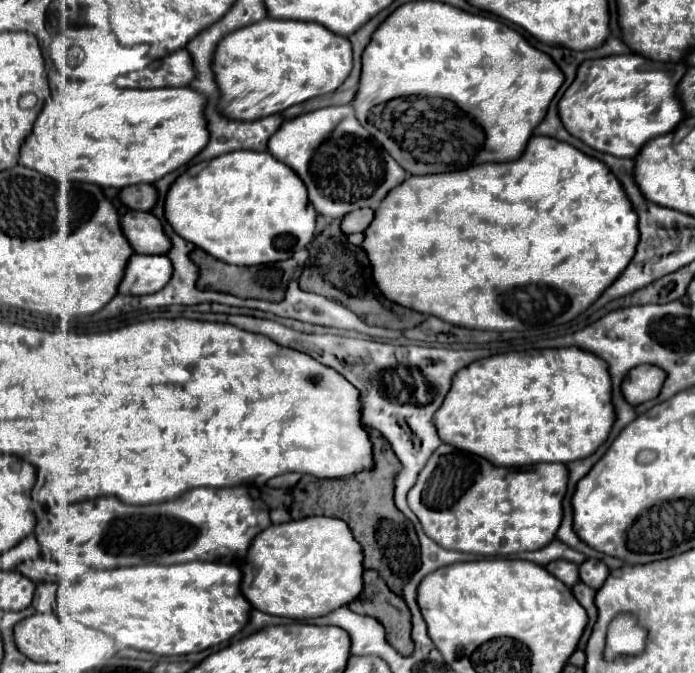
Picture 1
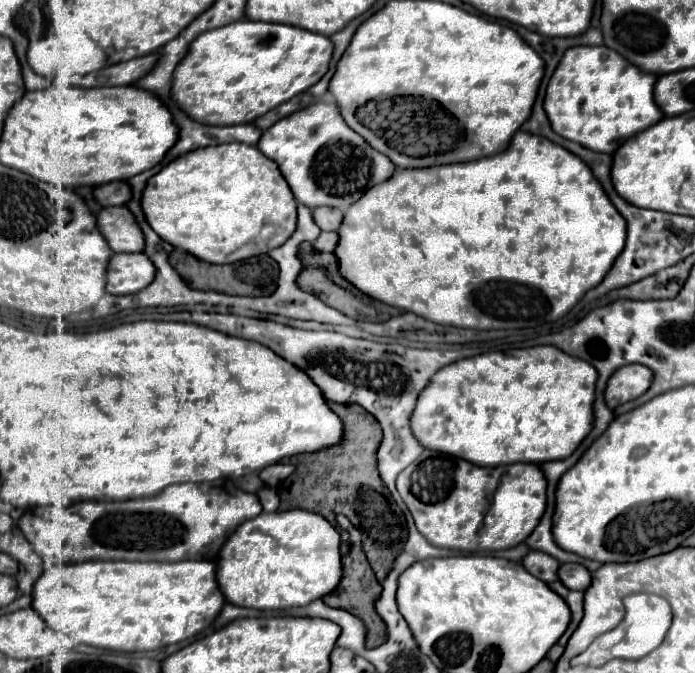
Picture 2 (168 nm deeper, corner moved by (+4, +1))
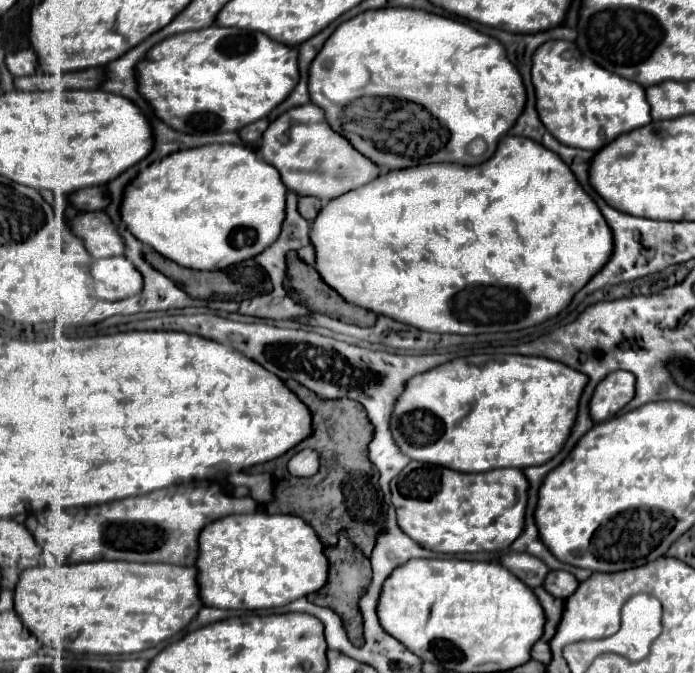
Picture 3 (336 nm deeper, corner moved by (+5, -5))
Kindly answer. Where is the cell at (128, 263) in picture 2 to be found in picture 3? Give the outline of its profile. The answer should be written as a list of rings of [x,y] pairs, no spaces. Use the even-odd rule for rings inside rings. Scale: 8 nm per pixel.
[[[124,254],[94,260],[94,264],[92,258],[88,267],[88,288],[100,300],[124,300],[142,290],[142,274]]]

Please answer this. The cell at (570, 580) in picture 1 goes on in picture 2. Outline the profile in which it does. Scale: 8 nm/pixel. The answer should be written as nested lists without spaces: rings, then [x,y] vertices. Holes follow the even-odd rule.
[[[531,550],[525,558],[523,558],[523,566],[533,574],[537,576],[539,580],[543,582],[553,582],[557,580],[557,566],[559,566],[559,560],[545,554],[545,552],[537,552],[537,550]]]

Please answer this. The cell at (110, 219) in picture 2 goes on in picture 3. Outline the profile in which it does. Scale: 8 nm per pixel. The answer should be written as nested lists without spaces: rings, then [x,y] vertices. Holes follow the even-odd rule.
[[[80,212],[68,226],[84,242],[92,258],[120,256],[124,252],[124,242],[106,212]]]

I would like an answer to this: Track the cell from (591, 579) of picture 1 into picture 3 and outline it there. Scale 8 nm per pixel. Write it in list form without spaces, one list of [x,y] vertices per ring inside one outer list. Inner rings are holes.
[[[548,572],[546,580],[544,580],[544,590],[548,590],[548,594],[556,596],[556,598],[568,598],[570,594],[574,594],[574,590],[578,588],[578,580],[570,574],[570,572]]]

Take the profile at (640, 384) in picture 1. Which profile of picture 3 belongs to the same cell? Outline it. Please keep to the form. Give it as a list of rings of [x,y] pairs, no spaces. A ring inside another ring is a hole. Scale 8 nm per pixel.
[[[628,372],[608,374],[596,386],[590,400],[590,418],[594,420],[594,424],[600,424],[616,416],[634,398],[634,392],[636,392],[634,384],[636,384],[636,378],[632,378],[632,374]]]

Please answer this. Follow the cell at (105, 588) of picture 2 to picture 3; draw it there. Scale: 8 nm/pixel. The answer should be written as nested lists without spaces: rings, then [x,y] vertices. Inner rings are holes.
[[[122,560],[26,568],[14,588],[14,612],[44,646],[76,654],[132,654],[174,636],[196,616],[202,608],[196,574],[195,565],[138,564]]]

